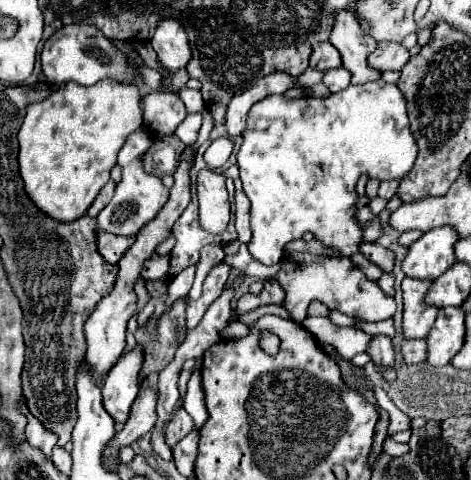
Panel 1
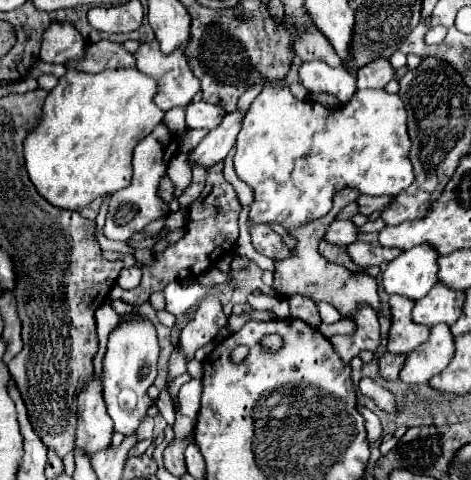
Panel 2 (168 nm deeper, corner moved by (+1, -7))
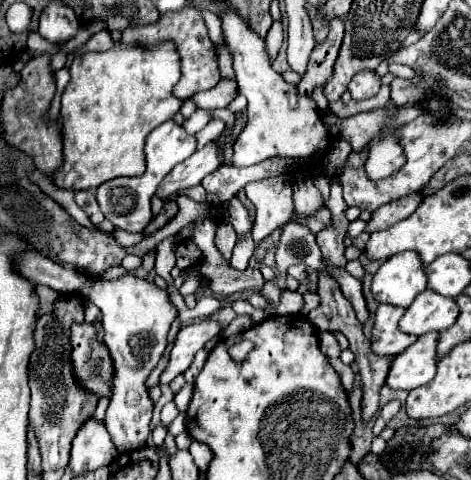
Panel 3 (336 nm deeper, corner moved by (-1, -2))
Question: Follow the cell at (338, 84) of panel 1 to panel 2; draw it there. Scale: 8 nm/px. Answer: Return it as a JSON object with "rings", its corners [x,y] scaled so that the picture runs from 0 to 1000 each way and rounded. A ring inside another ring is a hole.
{"rings":[[[641,129],[633,158],[654,192],[696,192],[730,217],[756,192],[756,167],[726,138],[705,142],[692,129]]]}

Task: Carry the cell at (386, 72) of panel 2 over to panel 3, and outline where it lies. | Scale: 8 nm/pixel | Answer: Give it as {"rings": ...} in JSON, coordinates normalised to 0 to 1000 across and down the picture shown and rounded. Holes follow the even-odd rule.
{"rings":[[[764,148],[756,160],[747,160],[739,190],[747,194],[747,206],[764,210],[764,206],[786,206],[803,194],[811,177],[811,160],[794,148]]]}

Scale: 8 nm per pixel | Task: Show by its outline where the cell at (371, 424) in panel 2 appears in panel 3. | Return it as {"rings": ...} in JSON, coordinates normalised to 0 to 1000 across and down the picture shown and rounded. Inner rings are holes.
{"rings":[[[713,748],[713,752],[705,752],[705,760],[709,760],[709,769],[722,777],[722,790],[726,790],[726,806],[730,806],[730,815],[743,823],[747,819],[747,810],[752,810],[752,794],[756,794],[756,777],[747,773],[747,765],[739,765],[739,760],[730,760],[730,756],[722,756],[722,748]]]}

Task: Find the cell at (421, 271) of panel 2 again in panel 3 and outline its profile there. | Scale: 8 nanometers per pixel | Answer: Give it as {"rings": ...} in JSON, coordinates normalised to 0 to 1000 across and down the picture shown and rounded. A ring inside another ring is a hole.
{"rings":[[[854,523],[815,552],[790,581],[790,610],[807,631],[870,640],[875,623],[904,602],[904,556],[892,548],[883,523]]]}

